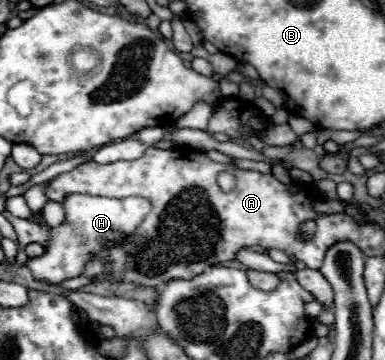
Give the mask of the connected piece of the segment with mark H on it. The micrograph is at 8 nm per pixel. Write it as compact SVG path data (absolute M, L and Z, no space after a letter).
M69 194L63 202L65 208L65 222L57 228L51 228L51 240L45 248L45 254L27 262L33 278L37 282L61 284L67 278L81 276L83 264L91 258L91 254L111 248L125 240L131 230L145 218L149 212L149 202L145 198L103 198L103 196L89 196L89 194Z

